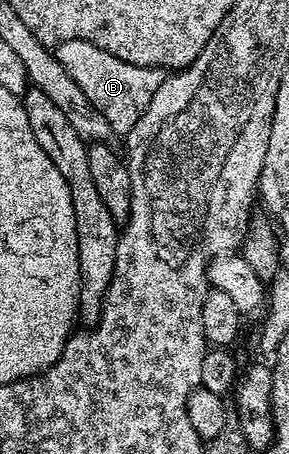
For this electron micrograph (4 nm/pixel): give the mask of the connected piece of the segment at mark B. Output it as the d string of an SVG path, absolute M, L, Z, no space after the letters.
M81 39L62 41L54 46L53 54L118 135L126 135L133 123L145 115L149 101L153 99L157 87L161 87L165 76L164 70L125 63L125 59L117 59L117 55L109 55L109 51Z

